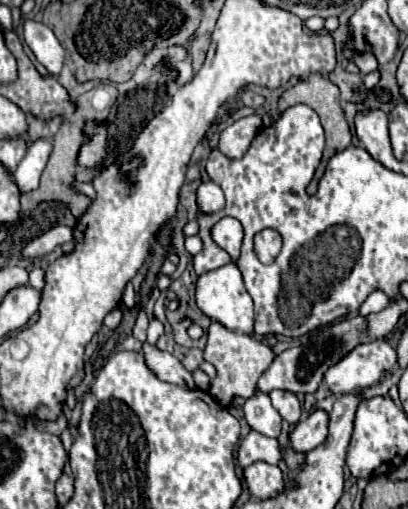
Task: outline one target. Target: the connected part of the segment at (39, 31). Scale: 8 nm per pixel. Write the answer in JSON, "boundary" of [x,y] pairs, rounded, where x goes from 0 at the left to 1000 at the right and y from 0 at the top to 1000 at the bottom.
{"boundary":[[[59,39],[59,79],[93,114],[93,122],[123,141],[147,145],[157,126],[157,94],[137,79],[132,63],[88,39]]]}

